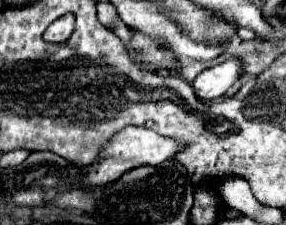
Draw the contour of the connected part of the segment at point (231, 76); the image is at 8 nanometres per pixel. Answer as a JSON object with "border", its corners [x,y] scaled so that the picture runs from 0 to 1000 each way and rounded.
{"border":[[[808,253],[752,298],[717,307],[710,324],[696,324],[689,351],[675,360],[682,413],[696,440],[717,440],[717,449],[766,440],[843,342],[843,324],[850,324],[850,271],[829,253]]]}

